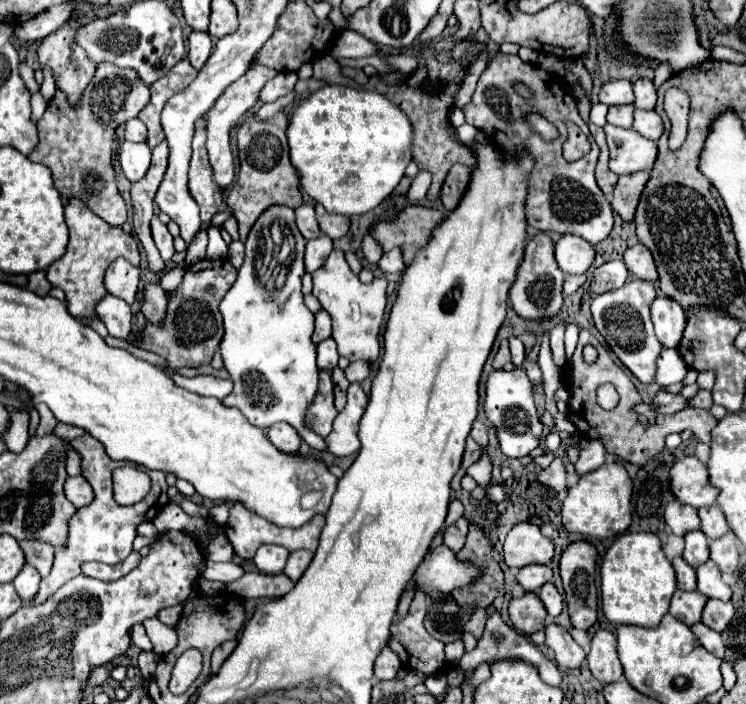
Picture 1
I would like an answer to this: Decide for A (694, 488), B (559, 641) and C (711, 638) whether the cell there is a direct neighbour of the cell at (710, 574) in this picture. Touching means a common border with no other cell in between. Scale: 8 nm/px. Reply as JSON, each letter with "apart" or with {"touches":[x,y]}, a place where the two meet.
{"A":"apart","B":"apart","C":"apart"}

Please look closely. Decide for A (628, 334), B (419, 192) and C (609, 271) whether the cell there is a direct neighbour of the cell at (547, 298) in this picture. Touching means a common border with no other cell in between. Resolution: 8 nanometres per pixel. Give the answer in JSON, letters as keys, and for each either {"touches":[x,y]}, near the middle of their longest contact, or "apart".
{"A":"apart","B":"apart","C":"apart"}

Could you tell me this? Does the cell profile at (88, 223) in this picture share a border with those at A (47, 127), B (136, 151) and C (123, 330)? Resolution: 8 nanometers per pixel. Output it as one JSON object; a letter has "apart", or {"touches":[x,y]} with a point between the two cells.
{"A":{"touches":[93,212]},"B":"apart","C":{"touches":[97,303]}}

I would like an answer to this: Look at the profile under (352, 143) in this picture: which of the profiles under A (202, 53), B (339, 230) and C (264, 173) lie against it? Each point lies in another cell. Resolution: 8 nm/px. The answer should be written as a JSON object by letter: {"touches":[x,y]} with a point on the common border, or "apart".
{"A":"apart","B":{"touches":[332,213]},"C":{"touches":[290,158]}}

